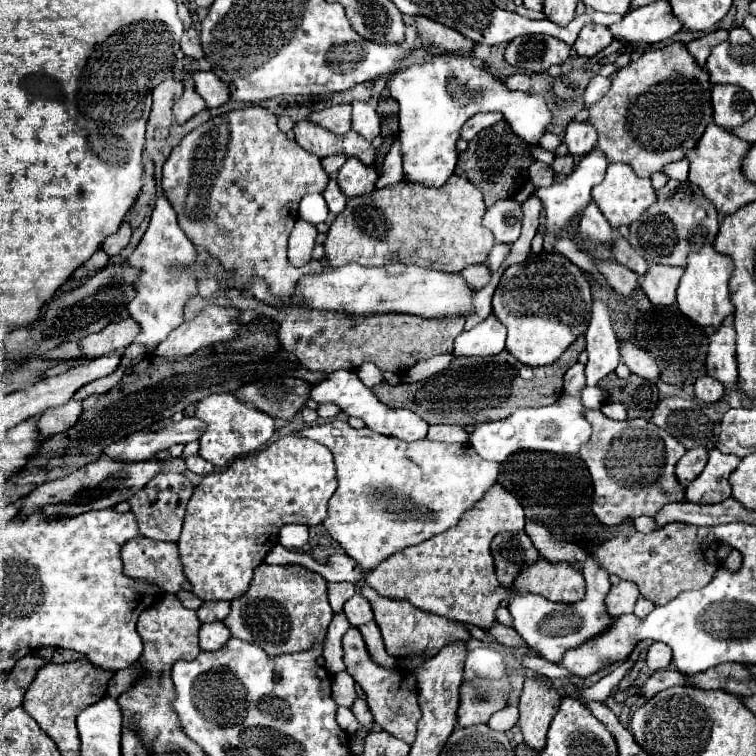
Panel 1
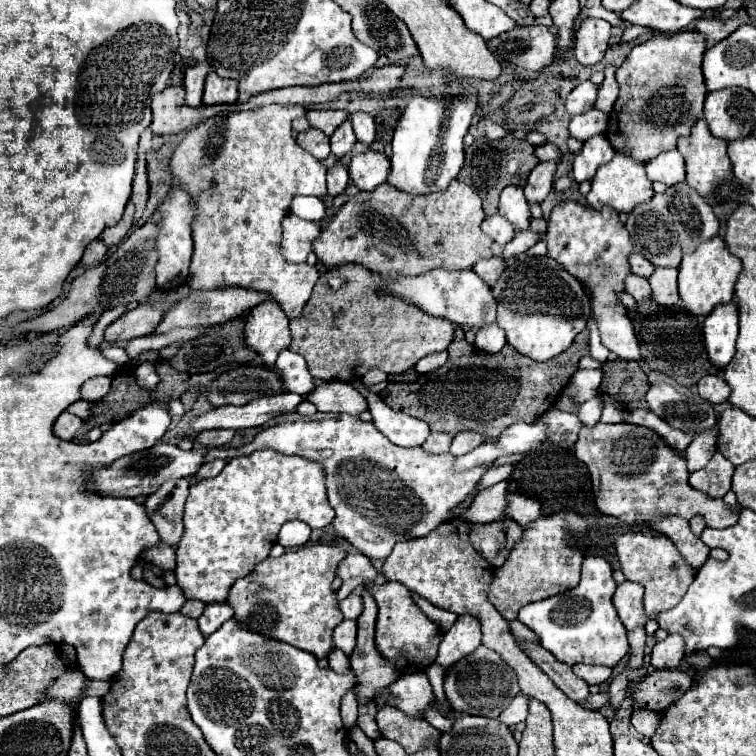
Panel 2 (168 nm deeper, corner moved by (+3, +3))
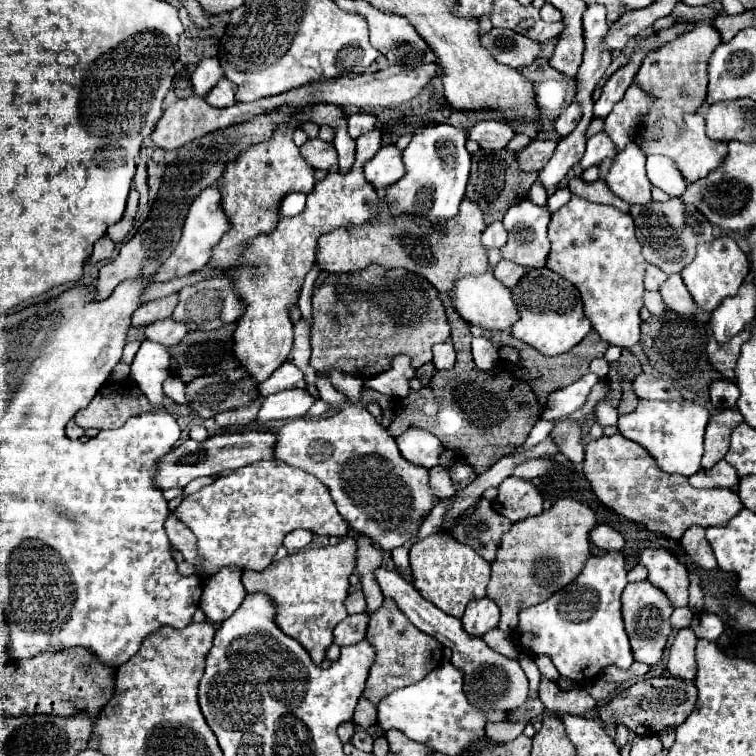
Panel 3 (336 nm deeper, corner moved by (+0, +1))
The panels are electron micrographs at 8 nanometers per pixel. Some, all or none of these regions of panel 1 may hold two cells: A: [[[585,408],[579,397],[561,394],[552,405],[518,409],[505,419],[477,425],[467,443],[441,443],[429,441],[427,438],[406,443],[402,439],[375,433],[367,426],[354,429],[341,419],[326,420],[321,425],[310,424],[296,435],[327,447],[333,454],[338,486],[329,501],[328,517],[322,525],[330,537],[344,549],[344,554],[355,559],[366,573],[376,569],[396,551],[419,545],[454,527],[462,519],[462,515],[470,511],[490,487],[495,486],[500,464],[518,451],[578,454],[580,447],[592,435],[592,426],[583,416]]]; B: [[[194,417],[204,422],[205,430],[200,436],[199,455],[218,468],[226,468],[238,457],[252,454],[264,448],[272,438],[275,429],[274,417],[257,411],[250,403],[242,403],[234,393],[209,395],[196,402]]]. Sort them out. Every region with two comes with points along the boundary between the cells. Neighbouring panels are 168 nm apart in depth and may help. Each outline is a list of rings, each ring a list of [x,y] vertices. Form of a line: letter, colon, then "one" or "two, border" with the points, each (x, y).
A: two, border (467, 442), (482, 458), (494, 460), (499, 464)
B: one

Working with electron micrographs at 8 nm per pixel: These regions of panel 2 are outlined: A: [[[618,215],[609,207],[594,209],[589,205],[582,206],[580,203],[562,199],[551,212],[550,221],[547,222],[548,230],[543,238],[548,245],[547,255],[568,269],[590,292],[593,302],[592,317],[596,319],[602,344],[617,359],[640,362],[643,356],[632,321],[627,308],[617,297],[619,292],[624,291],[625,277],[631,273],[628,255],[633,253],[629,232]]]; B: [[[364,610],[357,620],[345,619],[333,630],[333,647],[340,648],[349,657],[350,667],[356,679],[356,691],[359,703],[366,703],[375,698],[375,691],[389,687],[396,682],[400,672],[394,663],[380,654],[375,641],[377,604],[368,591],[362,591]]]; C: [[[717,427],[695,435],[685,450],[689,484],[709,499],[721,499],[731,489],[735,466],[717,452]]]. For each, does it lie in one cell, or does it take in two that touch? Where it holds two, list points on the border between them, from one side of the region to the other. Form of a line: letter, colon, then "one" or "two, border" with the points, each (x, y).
A: one
B: two, border (357, 620), (356, 641), (349, 656)
C: two, border (716, 451), (705, 465), (689, 473)

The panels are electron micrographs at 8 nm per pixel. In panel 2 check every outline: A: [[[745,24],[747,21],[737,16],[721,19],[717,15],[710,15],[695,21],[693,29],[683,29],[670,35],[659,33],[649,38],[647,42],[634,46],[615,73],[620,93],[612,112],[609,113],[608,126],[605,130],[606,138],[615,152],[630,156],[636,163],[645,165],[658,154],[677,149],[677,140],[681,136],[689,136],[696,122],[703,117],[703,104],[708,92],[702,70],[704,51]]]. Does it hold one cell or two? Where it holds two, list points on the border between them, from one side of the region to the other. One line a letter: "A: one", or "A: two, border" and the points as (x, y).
A: two, border (692, 29), (703, 36), (704, 45), (707, 48)

